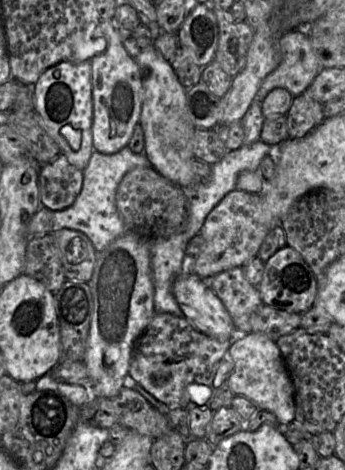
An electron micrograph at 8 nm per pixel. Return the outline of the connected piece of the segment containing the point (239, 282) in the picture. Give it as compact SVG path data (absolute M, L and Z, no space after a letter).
M235 267L203 280L227 309L236 333L252 332L250 317L263 302L258 287L246 279L242 268Z

